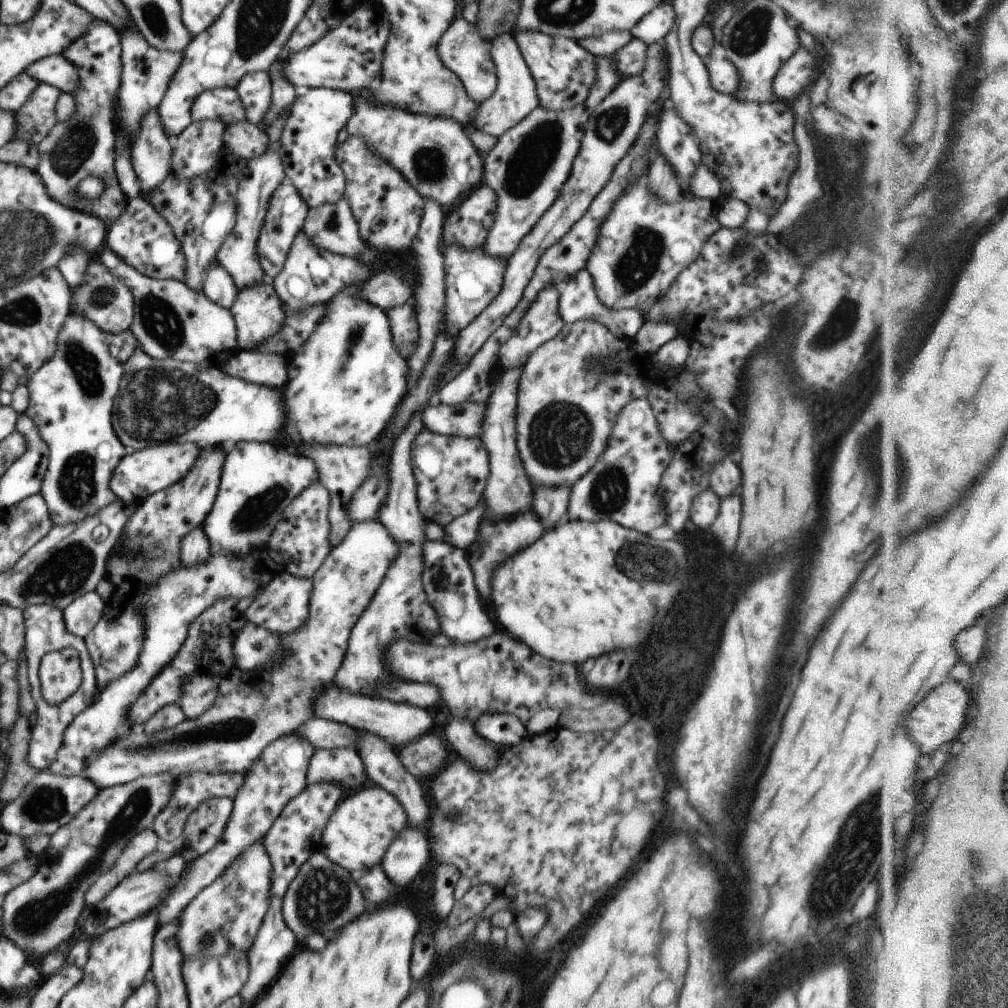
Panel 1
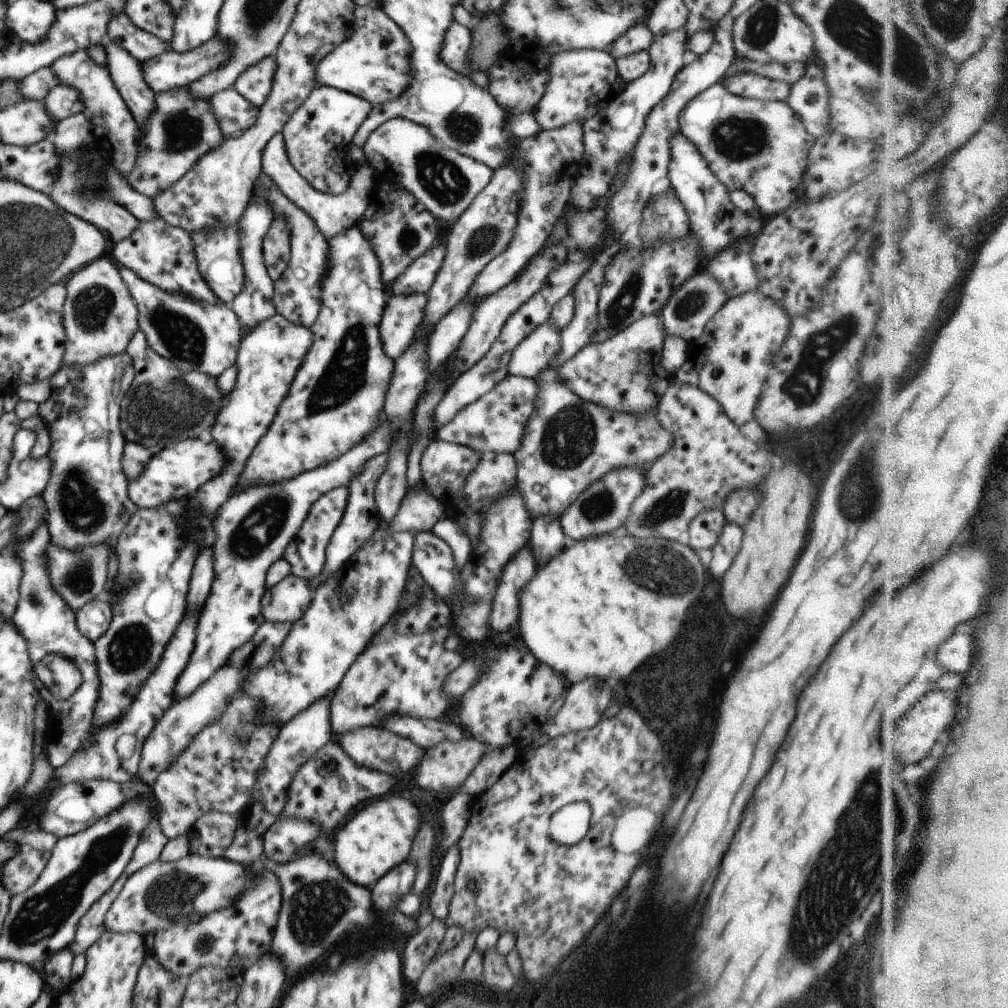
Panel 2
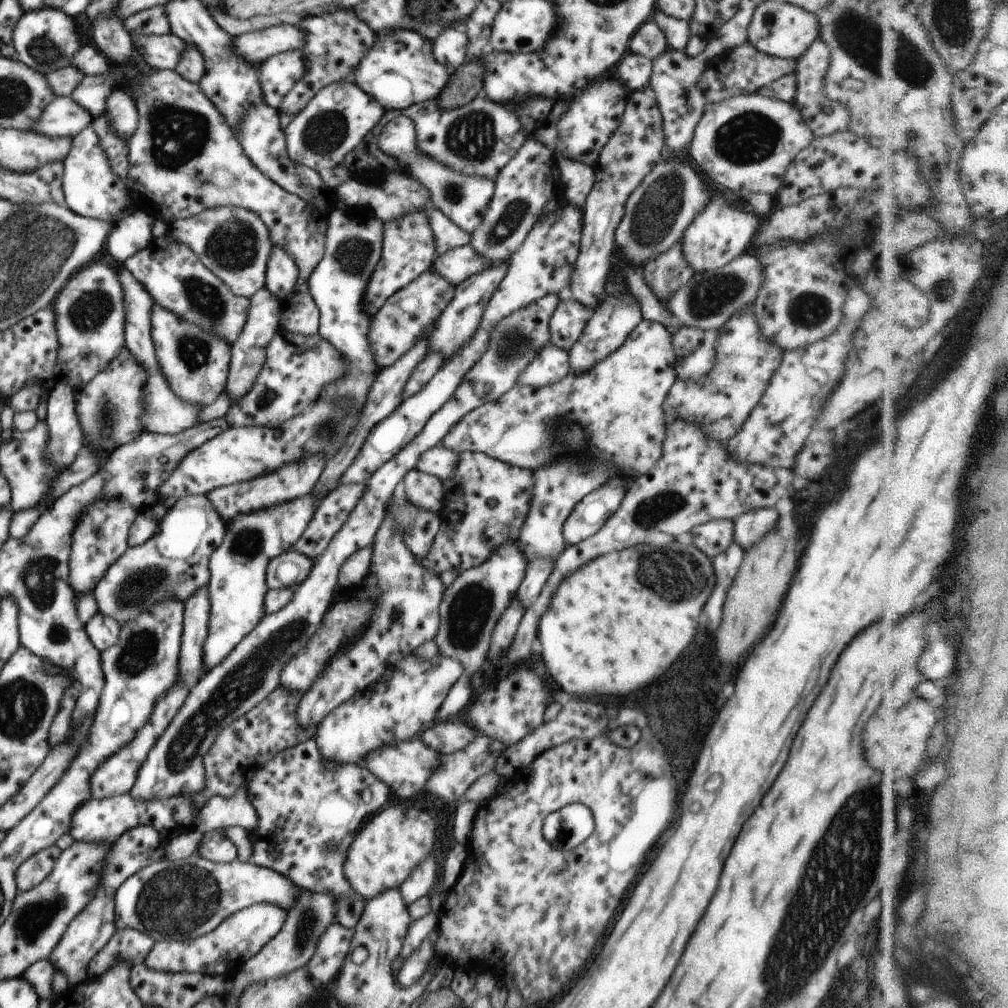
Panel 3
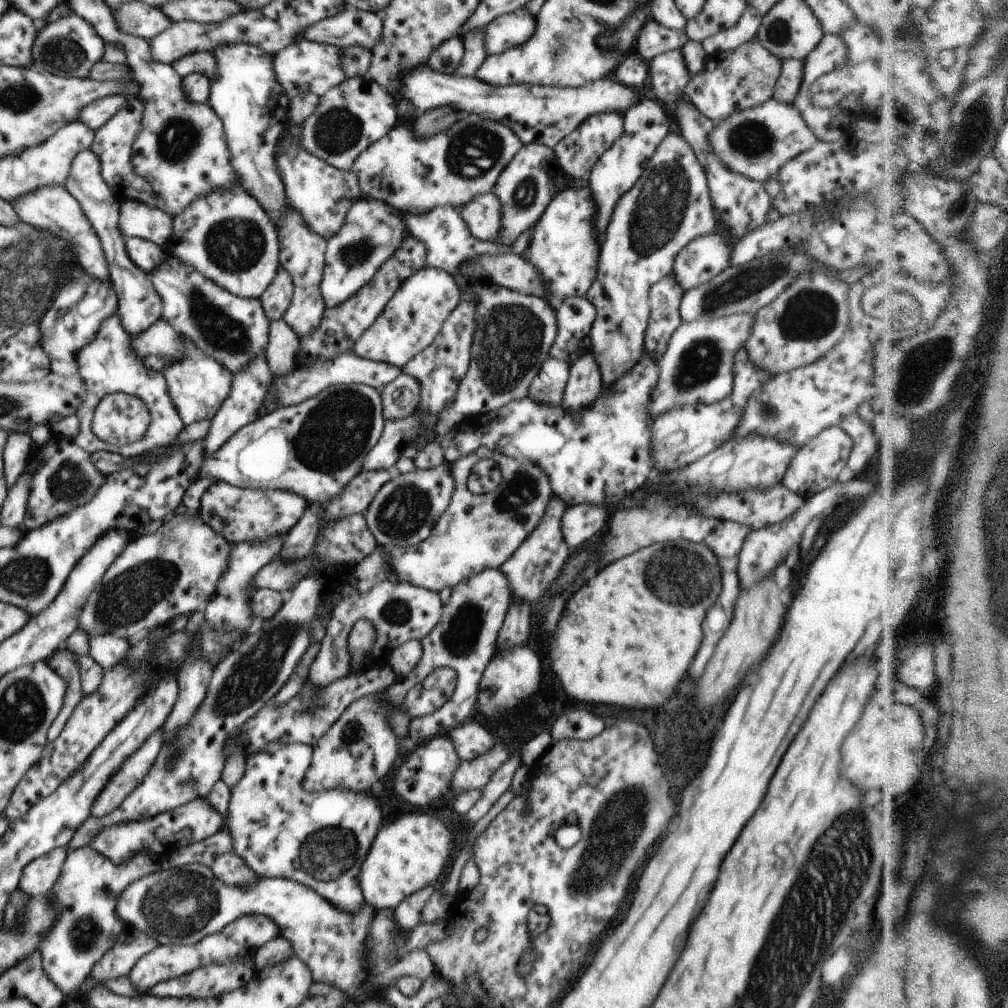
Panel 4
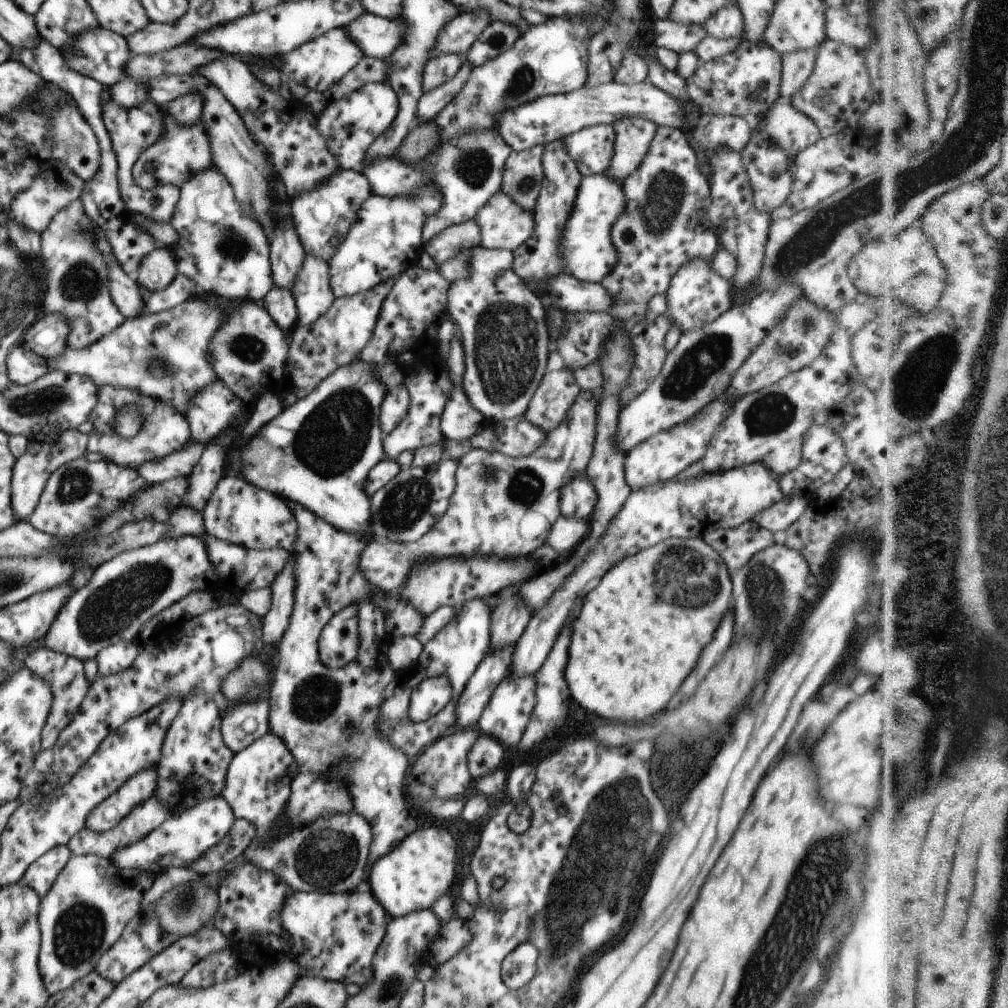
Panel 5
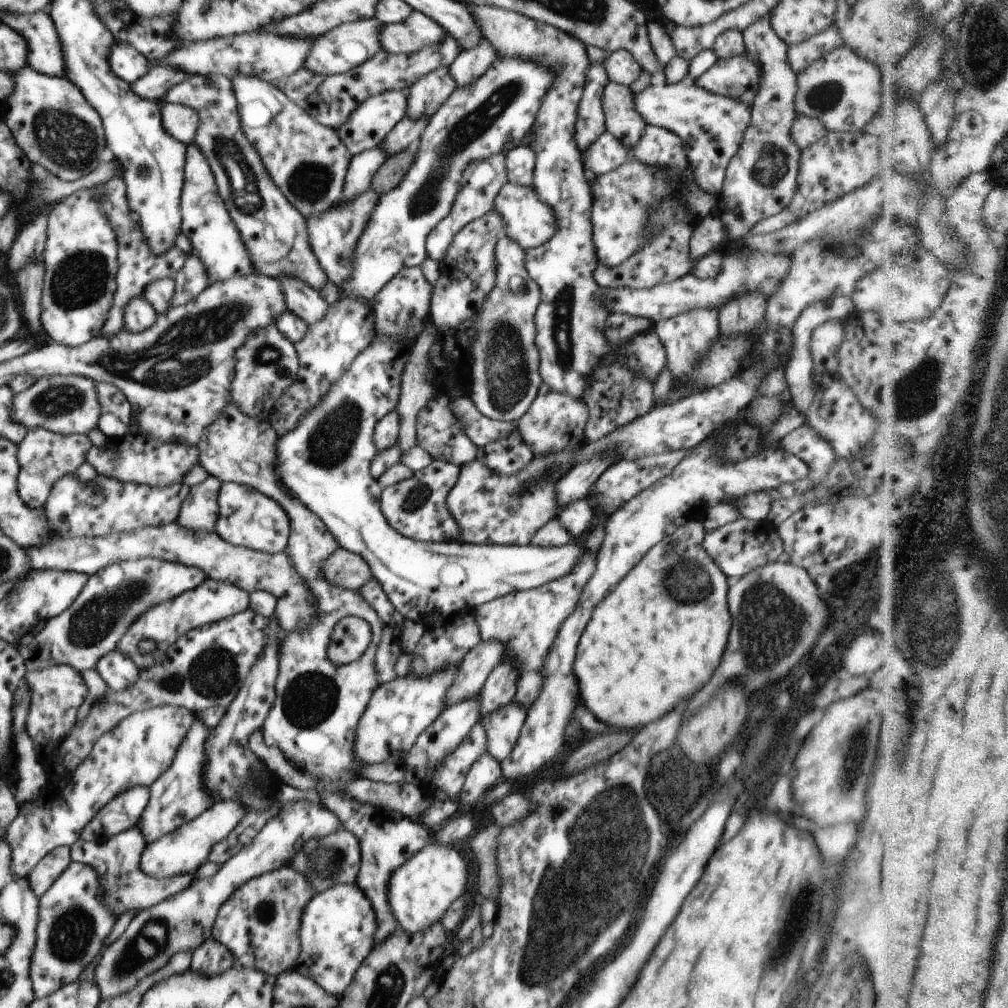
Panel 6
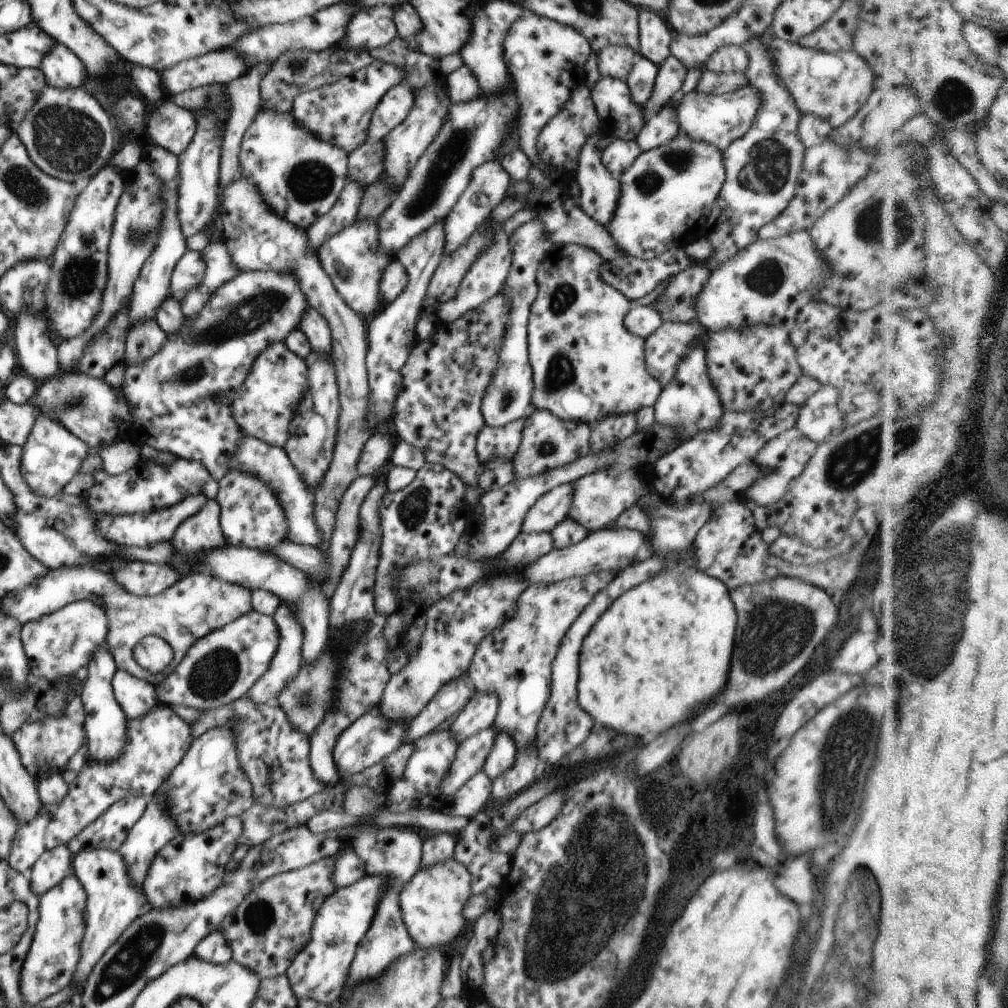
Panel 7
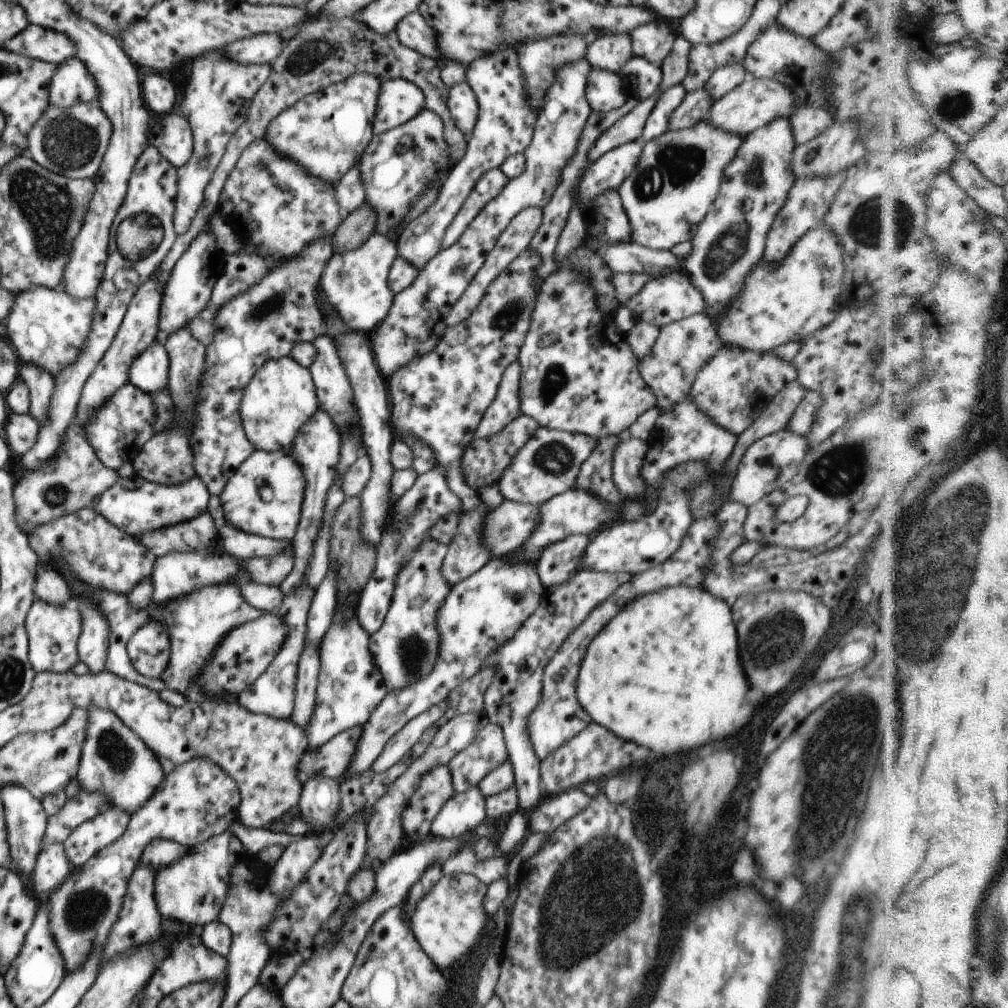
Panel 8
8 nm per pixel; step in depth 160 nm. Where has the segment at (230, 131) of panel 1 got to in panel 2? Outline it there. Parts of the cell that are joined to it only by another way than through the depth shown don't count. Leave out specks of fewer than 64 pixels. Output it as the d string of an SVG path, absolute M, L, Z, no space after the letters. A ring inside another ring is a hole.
M280 132L268 141L261 156L262 172L266 173L278 186L279 189L294 201L302 210L305 210L315 222L315 225L322 231L322 234L329 239L338 233L343 233L351 226L358 225L363 217L364 211L371 203L371 190L379 189L380 181L374 172L374 168L368 164L357 165L355 173L350 177L347 189L339 195L333 195L316 190L302 175L290 164L283 134Z

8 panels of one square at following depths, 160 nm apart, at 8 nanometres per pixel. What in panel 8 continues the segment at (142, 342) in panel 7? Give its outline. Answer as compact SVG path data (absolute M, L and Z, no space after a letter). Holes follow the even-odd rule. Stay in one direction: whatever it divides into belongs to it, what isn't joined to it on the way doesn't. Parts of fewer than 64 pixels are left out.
M156 340L130 365L130 384L145 393L157 393L169 383L170 361L165 345Z

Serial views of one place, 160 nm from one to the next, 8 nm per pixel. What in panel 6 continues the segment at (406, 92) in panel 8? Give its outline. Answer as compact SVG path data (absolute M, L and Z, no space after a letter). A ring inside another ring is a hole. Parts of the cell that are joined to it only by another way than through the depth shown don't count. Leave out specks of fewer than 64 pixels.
M386 91L368 97L356 110L353 110L345 124L336 130L340 140L353 155L378 146L401 118L406 116L407 100L408 97L403 91Z

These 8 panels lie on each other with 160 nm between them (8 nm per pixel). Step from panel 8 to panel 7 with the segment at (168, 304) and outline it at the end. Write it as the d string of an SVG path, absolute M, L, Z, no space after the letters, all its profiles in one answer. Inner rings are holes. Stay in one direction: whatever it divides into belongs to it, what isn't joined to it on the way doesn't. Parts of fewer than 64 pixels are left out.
M187 249L174 267L169 286L170 296L180 303L191 290L201 283L206 269L207 264L202 253Z

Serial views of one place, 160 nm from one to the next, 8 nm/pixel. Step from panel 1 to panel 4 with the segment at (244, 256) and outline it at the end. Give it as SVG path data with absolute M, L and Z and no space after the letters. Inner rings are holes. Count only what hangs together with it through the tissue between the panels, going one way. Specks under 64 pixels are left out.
M265 354L258 355L248 366L241 369L240 373L233 375L230 394L214 418L211 418L208 434L203 440L203 458L214 456L214 453L217 453L233 434L260 417L258 412L262 408L263 400L272 381L273 374L269 369Z

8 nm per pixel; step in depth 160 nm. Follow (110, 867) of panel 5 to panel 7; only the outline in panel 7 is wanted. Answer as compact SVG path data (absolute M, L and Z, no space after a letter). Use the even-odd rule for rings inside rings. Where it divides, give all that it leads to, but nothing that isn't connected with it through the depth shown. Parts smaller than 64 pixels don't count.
M74 874L39 896L39 917L19 978L21 995L26 1004L38 1004L69 986L81 955L86 903L85 888Z

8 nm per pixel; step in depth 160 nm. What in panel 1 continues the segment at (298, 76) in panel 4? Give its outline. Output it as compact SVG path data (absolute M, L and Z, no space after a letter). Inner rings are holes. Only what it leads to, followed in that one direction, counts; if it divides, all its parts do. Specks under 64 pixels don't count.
M266 71L245 74L235 86L245 106L247 120L253 125L261 124L270 106L271 86L271 78Z

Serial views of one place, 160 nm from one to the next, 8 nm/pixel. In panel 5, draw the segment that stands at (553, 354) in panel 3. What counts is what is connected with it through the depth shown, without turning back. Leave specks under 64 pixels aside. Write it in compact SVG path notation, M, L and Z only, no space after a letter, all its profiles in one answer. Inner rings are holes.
M570 369L545 372L523 416L545 433L556 430L567 418L580 388Z

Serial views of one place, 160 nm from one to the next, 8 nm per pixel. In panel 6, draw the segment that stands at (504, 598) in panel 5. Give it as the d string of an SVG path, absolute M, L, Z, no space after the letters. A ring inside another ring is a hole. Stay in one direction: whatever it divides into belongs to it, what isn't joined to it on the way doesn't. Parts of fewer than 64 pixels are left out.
M479 640L457 666L445 696L445 708L476 697L492 670L501 664L505 650L500 641Z

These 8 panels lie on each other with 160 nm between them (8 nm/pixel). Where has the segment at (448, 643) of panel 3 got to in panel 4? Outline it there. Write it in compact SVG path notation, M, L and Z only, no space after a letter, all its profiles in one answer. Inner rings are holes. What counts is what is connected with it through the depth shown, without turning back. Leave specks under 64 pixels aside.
M484 569L451 589L451 597L443 605L440 622L421 640L423 653L418 664L410 674L397 677L387 690L389 702L401 705L405 694L432 674L434 669L448 667L457 673L457 685L452 698L435 713L413 718L409 722L408 734L412 744L418 746L430 739L446 736L457 725L475 716L478 684L482 672L494 657L500 628L511 604L508 579L498 569Z

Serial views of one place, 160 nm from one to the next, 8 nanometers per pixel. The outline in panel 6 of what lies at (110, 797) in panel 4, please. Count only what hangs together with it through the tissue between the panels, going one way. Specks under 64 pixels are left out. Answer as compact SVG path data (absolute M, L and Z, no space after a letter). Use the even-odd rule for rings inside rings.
M133 787L114 797L81 832L83 841L107 840L136 826L149 801L149 789Z

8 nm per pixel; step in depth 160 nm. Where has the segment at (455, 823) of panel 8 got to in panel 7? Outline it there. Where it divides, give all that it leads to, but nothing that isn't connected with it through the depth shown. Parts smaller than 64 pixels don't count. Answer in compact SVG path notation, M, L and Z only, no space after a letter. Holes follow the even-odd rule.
M480 770L452 795L451 800L454 802L448 806L448 814L470 820L484 810L491 796L491 786L492 781Z

